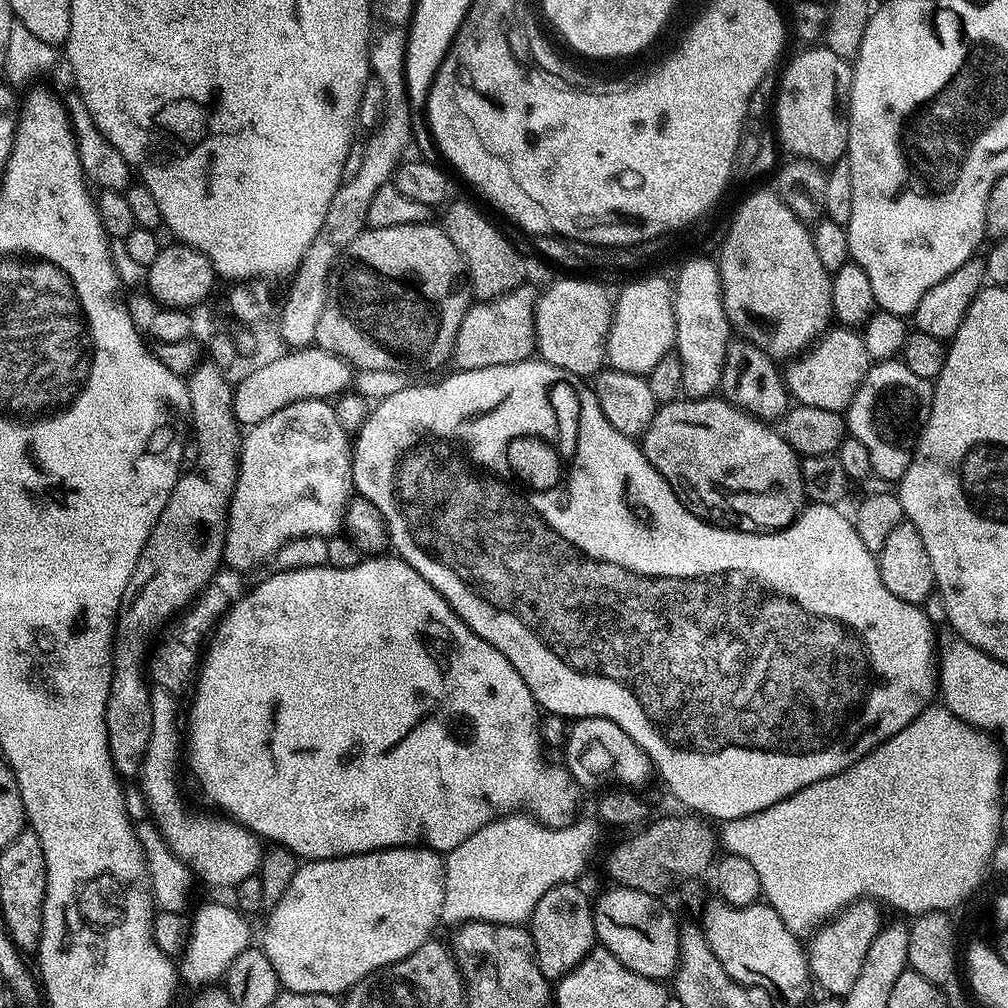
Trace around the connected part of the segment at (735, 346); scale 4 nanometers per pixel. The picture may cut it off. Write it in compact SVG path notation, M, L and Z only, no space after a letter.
M749 338L729 339L719 391L729 404L749 412L761 422L776 422L790 407L790 393L777 361Z

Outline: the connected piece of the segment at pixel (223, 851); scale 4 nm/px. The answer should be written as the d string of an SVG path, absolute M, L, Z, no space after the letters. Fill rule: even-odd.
M156 686L152 688L150 710L154 714L154 730L150 736L150 746L144 760L142 781L144 796L148 799L148 808L153 817L159 818L161 833L168 840L174 854L182 861L196 860L195 871L202 873L204 879L212 884L221 884L231 889L243 879L257 875L260 871L260 860L265 854L261 837L235 823L199 824L191 820L187 812L180 808L180 792L176 789L176 750L182 746L182 732L176 729L177 697ZM161 816L161 817L160 817Z

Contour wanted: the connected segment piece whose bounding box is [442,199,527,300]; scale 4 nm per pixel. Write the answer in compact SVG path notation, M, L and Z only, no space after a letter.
M453 199L451 203L443 209L444 221L442 227L450 242L458 250L458 254L464 258L464 267L468 273L468 283L472 290L472 295L476 300L493 300L496 296L506 294L514 290L526 281L525 253L520 253L510 241L504 237L504 232L487 216L484 212L479 212L468 200Z

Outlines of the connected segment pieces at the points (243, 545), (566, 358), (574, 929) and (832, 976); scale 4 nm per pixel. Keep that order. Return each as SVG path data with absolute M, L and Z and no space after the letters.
M327 399L323 400L296 400L290 406L286 406L282 410L278 410L278 414L270 414L269 416L264 416L260 418L260 421L257 422L256 425L253 426L252 429L247 429L246 435L243 437L241 446L240 446L240 469L238 470L238 478L236 479L236 489L234 490L234 494L232 495L232 501L228 504L228 518L226 521L226 527L224 529L224 558L223 563L225 565L228 564L233 568L236 572L248 572L251 568L256 568L259 564L264 564L268 559L275 557L277 553L279 553L281 548L284 548L286 545L290 543L292 540L302 540L305 538L327 538L330 536L335 536L337 533L343 529L344 526L344 511L348 508L348 501L352 499L354 495L354 489L352 486L352 453L350 451L350 436L349 433L344 431L344 427L338 422L338 418L336 417L335 407Z
M557 279L548 284L536 297L536 352L539 359L581 378L595 377L606 364L606 345L613 307L613 297L608 297L607 290L592 280Z
M573 882L554 886L554 890L546 890L546 894L538 898L538 906L534 906L532 918L526 924L528 931L532 933L532 952L536 955L536 965L549 982L561 980L598 944L592 917L594 904L591 899L588 901L587 894L580 886Z
M858 900L821 927L811 939L812 946L810 944L806 950L808 970L811 979L815 983L817 980L828 991L825 993L829 997L843 998L847 996L850 986L854 986L854 981L862 970L862 962L866 962L866 950L870 950L870 942L874 942L882 927L879 910L881 911L871 900Z

